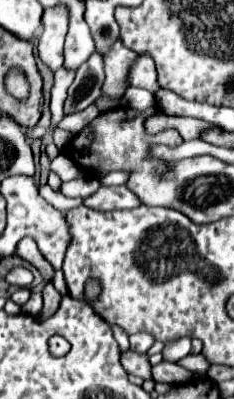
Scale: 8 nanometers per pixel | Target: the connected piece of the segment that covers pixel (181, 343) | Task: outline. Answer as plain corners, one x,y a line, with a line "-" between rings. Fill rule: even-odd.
177,338
175,342
171,342
163,348
163,360
177,362
190,354
191,350
191,338
-
187,342
189,342
189,346
187,346

